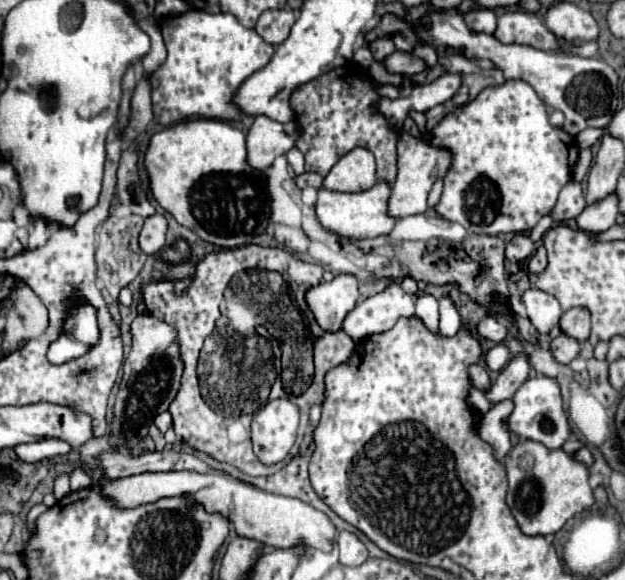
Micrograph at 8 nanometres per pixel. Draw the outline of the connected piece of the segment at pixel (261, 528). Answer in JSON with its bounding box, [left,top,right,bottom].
[104,471,336,553]

